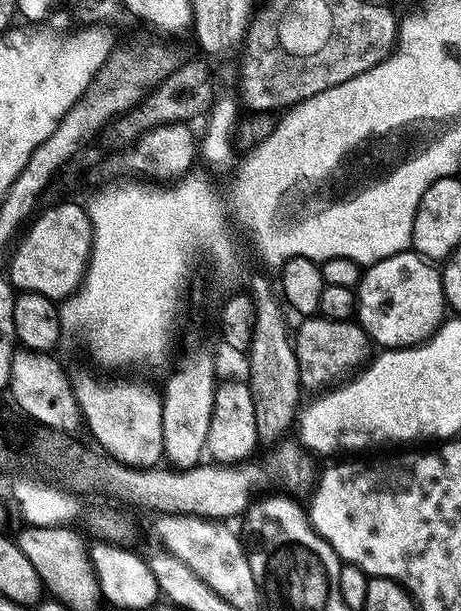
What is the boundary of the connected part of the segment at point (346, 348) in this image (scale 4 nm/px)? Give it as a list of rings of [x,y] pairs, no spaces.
[[[306,317],[301,322],[298,335],[296,331],[292,342],[298,362],[298,376],[303,388],[329,388],[345,380],[351,373],[357,372],[367,362],[371,354],[372,340],[367,335],[366,328],[357,322],[325,317]]]

